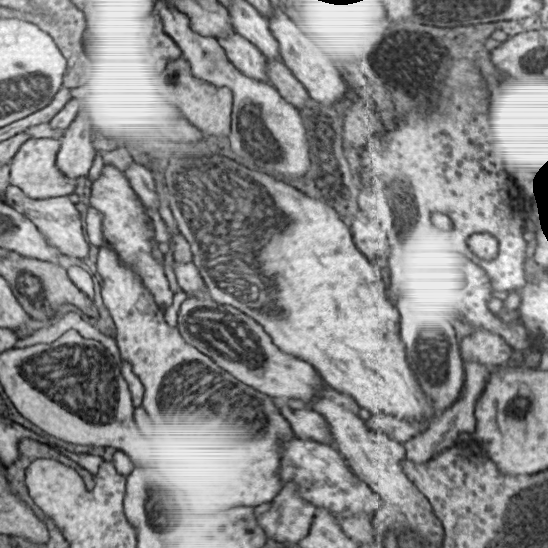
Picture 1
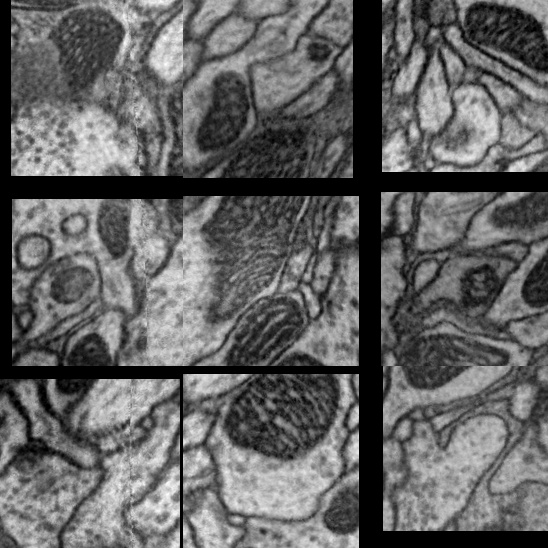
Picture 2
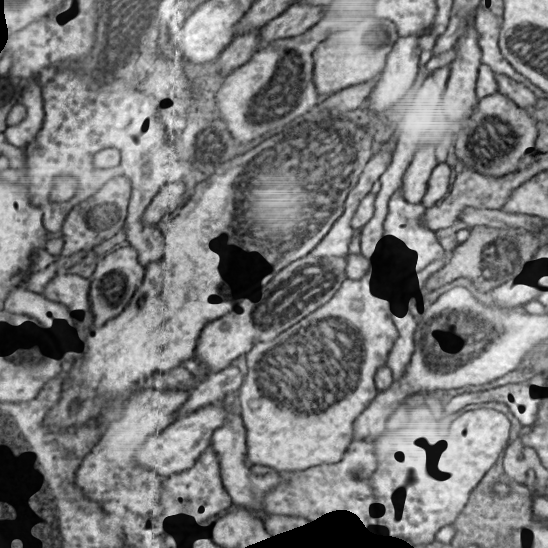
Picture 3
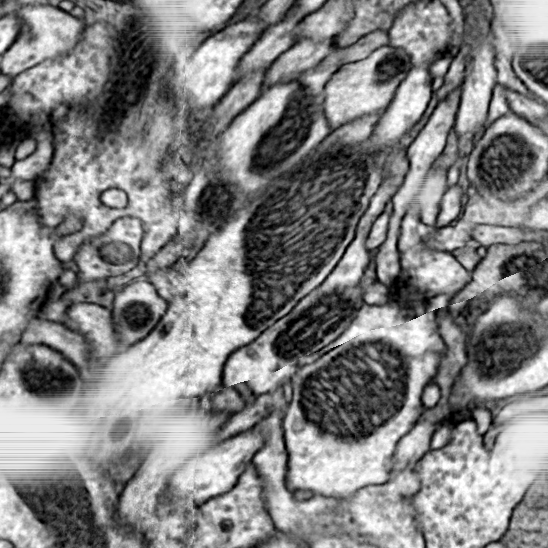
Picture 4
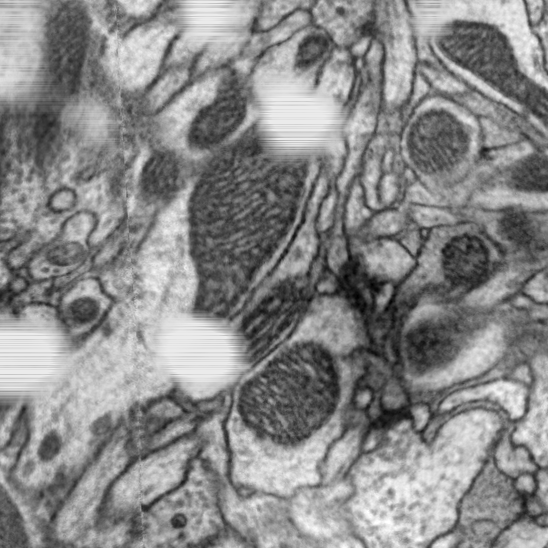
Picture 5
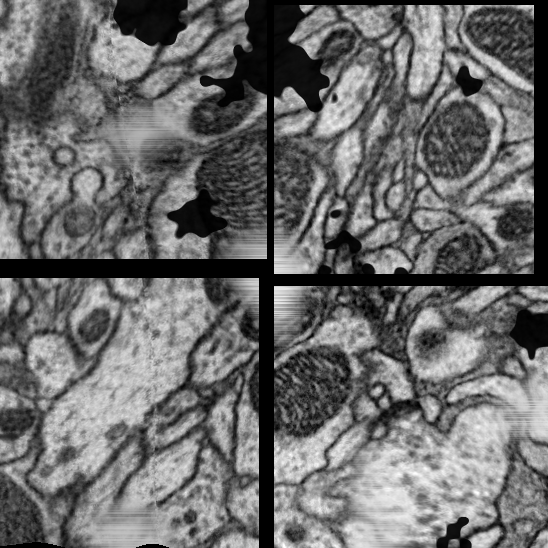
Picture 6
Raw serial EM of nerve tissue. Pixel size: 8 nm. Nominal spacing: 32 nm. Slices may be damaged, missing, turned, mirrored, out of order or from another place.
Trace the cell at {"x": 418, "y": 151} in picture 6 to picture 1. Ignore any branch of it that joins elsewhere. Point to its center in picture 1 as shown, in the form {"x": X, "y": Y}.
{"x": 32, "y": 170}

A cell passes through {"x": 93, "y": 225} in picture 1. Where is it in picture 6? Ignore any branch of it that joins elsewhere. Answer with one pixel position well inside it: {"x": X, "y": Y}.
{"x": 395, "y": 198}

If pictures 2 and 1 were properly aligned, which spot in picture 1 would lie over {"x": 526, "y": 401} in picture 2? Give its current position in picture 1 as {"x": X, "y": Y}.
{"x": 3, "y": 445}

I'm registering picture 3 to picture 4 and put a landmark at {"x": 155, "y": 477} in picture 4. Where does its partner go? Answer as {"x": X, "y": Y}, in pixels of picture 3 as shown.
{"x": 114, "y": 452}

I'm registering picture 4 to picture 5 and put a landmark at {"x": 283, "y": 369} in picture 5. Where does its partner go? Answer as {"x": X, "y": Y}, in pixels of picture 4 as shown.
{"x": 348, "y": 366}

